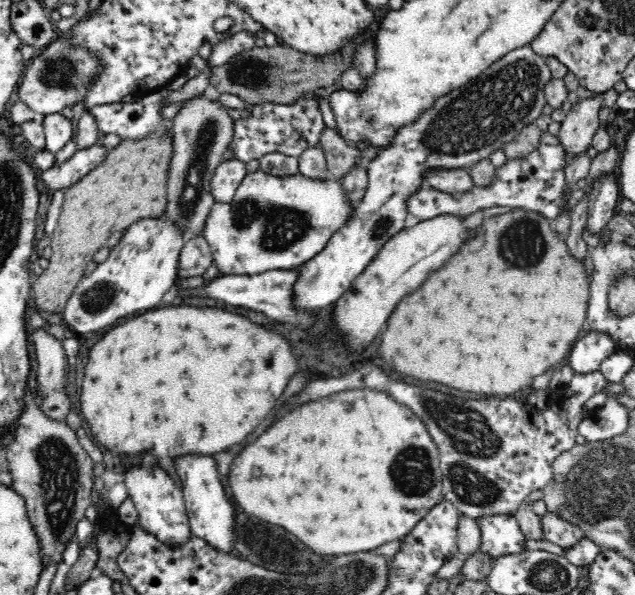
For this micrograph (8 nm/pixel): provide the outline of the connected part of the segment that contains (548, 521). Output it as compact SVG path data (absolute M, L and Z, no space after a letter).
M548 510L541 516L541 528L543 538L562 548L577 544L577 540L581 540L584 536L581 527L576 527L561 518L556 512L549 512Z

